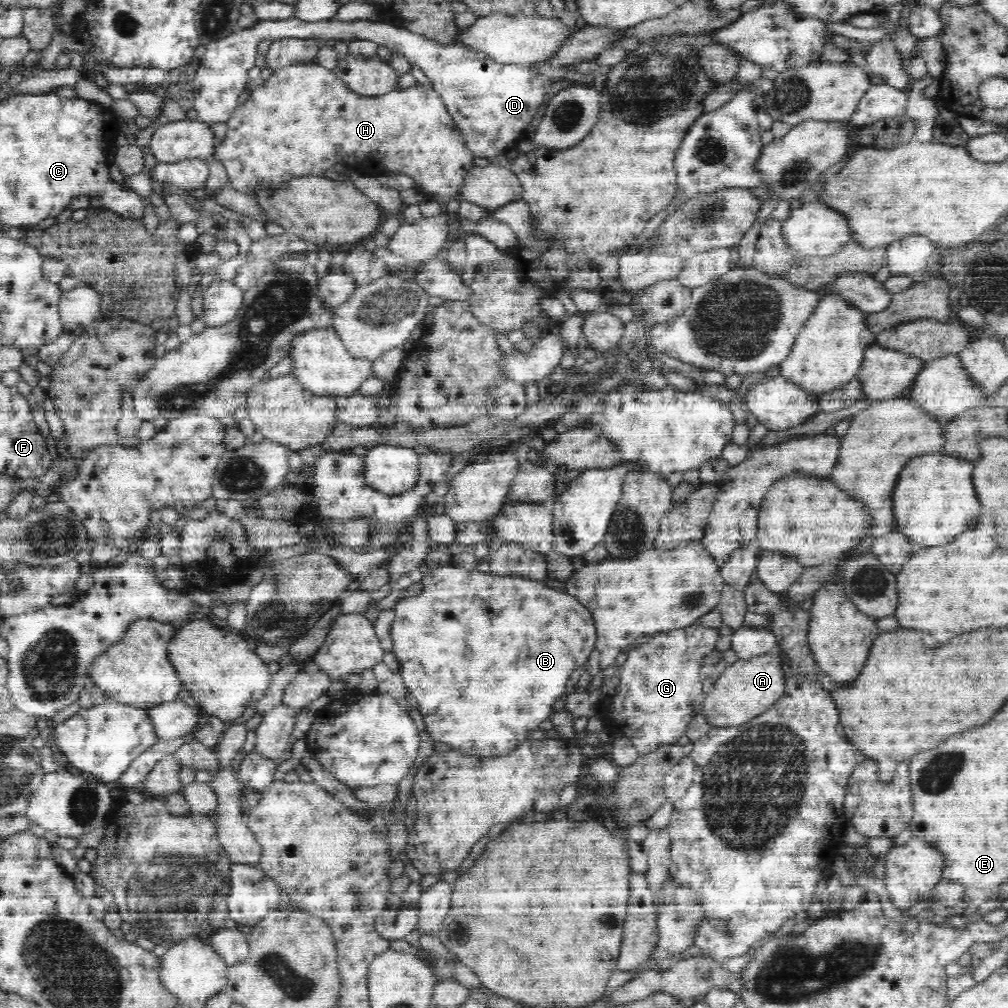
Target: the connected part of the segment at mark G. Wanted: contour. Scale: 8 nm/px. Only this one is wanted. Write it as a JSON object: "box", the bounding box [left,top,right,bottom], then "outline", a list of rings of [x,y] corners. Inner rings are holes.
{"box":[601,621,718,754],"outline":[[[695,621],[682,628],[653,632],[641,640],[626,654],[617,694],[605,696],[601,702],[605,728],[631,738],[639,754],[648,754],[658,745],[678,742],[695,715],[694,702],[704,691],[700,667],[705,656],[717,650],[718,636],[718,627]]]}

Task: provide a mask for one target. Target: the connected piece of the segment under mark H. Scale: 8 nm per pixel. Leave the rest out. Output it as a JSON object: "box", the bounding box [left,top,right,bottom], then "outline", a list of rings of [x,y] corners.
{"box":[214,59,476,200],"outline":[[[313,59],[294,62],[294,64],[285,66],[280,70],[273,71],[270,78],[253,84],[249,98],[243,104],[238,105],[238,108],[236,108],[234,114],[230,117],[230,120],[227,120],[227,135],[223,143],[217,148],[214,157],[225,166],[231,185],[236,190],[250,195],[250,197],[254,199],[256,199],[260,191],[264,189],[280,189],[290,180],[305,178],[306,176],[324,175],[329,168],[332,168],[332,165],[340,164],[341,162],[350,170],[356,168],[358,172],[360,172],[360,166],[366,168],[366,174],[370,177],[392,173],[407,175],[414,179],[418,190],[423,191],[427,197],[443,200],[448,197],[458,197],[465,185],[466,178],[468,178],[470,172],[474,170],[474,158],[476,156],[468,150],[462,132],[460,132],[460,129],[456,126],[450,113],[448,113],[441,96],[431,85],[417,84],[408,88],[398,87],[394,90],[390,90],[390,92],[366,96],[365,94],[358,94],[350,90],[350,87],[334,70],[324,68],[324,66],[317,63],[316,59]]]}

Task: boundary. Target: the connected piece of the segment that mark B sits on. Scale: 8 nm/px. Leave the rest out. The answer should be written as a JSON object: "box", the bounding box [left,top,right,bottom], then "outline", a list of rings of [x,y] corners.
{"box":[390,565,597,758],"outline":[[[447,565],[435,569],[424,568],[422,571],[422,591],[410,599],[399,599],[395,605],[396,618],[390,626],[390,639],[392,639],[392,653],[399,664],[399,672],[408,689],[408,698],[422,715],[425,730],[430,733],[432,741],[444,742],[451,750],[464,755],[484,758],[496,758],[510,754],[520,744],[528,740],[528,734],[538,729],[542,722],[561,708],[561,703],[566,699],[566,684],[570,682],[572,672],[585,664],[594,651],[597,641],[597,628],[590,609],[580,604],[574,596],[558,592],[542,580],[528,576],[502,576],[490,572],[489,569],[465,570],[458,565]]]}

